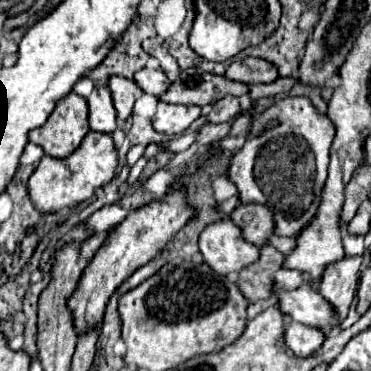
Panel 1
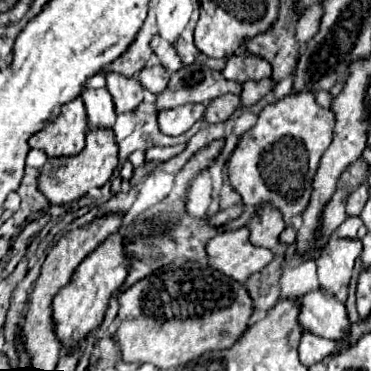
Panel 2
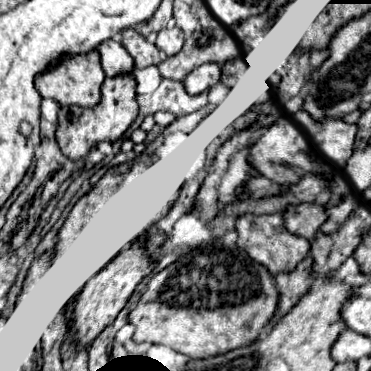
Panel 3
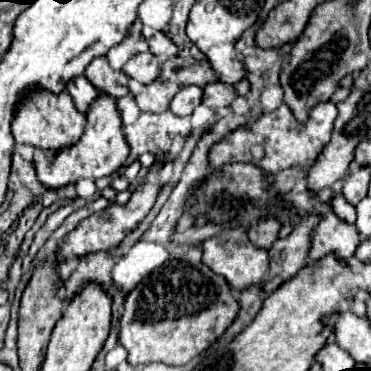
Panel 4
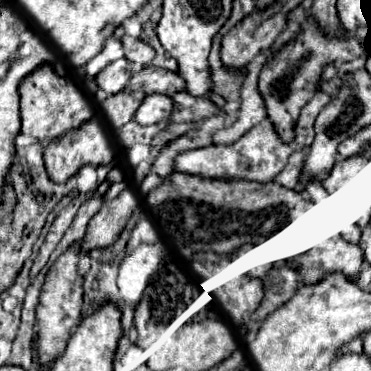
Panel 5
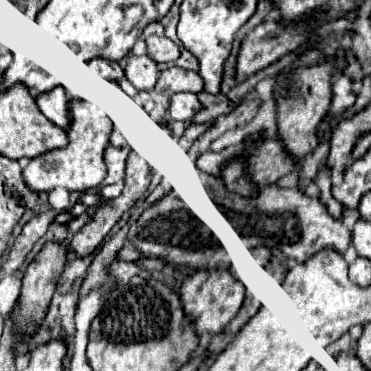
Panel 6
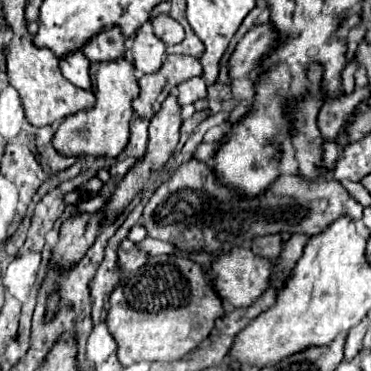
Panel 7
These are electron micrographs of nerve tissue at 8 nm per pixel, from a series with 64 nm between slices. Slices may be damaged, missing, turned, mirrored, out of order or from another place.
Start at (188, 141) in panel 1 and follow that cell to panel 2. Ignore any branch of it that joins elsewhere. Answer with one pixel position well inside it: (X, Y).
(157, 154)

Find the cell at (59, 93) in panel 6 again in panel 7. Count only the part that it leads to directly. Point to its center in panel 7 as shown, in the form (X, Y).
(76, 67)

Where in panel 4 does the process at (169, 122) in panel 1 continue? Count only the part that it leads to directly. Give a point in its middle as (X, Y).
(183, 105)

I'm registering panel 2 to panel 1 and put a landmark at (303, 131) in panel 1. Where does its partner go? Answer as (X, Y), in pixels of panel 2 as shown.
(301, 129)

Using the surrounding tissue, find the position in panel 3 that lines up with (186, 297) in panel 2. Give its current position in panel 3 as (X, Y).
(214, 285)

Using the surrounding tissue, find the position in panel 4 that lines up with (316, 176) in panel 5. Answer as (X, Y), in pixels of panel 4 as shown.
(331, 174)

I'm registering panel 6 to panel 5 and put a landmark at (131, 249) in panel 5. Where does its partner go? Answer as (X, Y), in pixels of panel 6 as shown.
(100, 274)

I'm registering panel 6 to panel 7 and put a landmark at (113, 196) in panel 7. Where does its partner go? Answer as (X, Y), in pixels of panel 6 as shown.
(89, 219)

